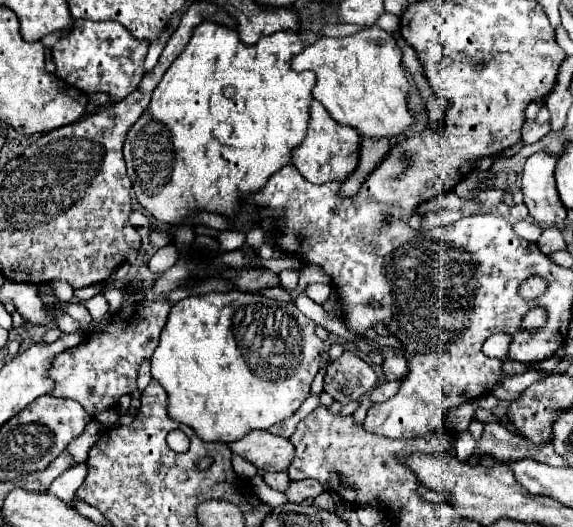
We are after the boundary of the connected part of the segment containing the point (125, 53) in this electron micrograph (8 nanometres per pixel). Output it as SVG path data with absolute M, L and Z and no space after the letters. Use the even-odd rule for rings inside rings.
M76 20L74 30L56 42L52 48L56 76L86 94L104 92L112 102L120 102L124 96L132 94L144 76L144 58L148 52L148 42L132 38L132 34L118 22L92 22Z

